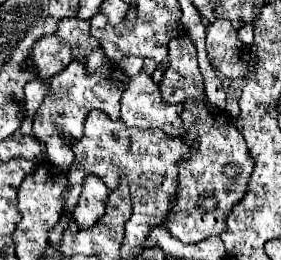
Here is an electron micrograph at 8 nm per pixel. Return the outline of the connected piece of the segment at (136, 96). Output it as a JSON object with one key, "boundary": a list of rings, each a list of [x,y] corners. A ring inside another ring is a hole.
{"boundary":[[[145,70],[129,78],[121,98],[121,118],[127,126],[159,128],[173,138],[181,138],[183,124],[179,122],[179,110],[183,110],[183,104],[175,106],[159,98],[159,88]]]}

